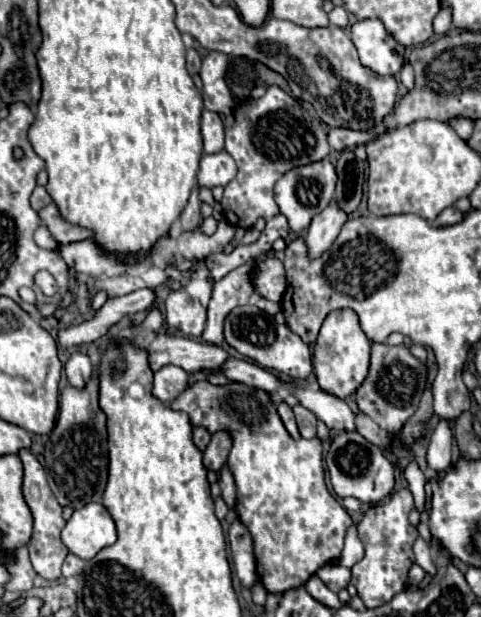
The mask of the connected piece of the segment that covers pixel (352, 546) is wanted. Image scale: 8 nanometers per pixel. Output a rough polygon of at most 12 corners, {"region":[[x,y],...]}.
{"region":[[355,527],[347,529],[339,565],[353,567],[363,557]]}

